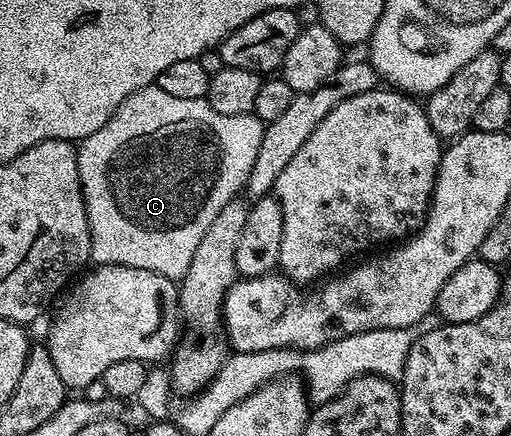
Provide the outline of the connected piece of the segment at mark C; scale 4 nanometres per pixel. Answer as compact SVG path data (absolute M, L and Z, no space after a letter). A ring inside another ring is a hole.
M150 86L131 94L111 114L111 118L95 134L91 134L86 140L80 141L77 148L77 161L79 162L79 178L81 189L85 199L87 210L87 222L91 234L90 261L94 265L118 264L119 266L135 266L139 270L151 270L155 274L163 274L168 280L177 282L181 277L186 276L191 266L191 258L195 258L195 249L199 247L199 241L211 226L215 214L227 206L227 202L238 199L239 193L244 189L247 178L251 174L251 166L255 166L255 158L259 154L259 142L263 142L265 124L257 116L228 116L218 114L211 110L208 99L196 100L195 98L175 98L172 94L166 94L156 86Z

